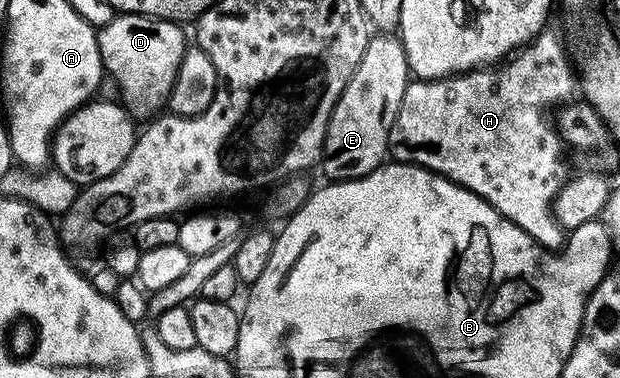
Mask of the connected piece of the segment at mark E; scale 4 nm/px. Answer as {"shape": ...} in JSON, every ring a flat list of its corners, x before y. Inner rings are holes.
{"shape":[[375,34,368,39,365,54,345,86,329,126,325,130,321,169,328,181,356,180,388,159,389,130,401,110,401,98,409,83,409,69,403,44,395,34]]}

